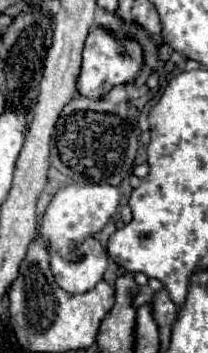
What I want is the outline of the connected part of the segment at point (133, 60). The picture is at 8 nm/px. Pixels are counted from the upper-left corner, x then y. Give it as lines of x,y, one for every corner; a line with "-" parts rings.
92,29
84,45
78,91
82,91
82,95
90,95
92,99
98,99
106,91
110,91
110,87
132,81
138,75
140,67
142,67
142,47
134,39
118,41
110,33
106,33
106,29

